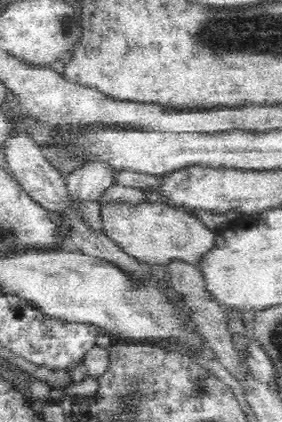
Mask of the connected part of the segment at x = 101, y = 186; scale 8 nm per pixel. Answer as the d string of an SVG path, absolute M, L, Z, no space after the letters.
M88 163L68 175L67 189L71 201L94 201L116 185L116 175L120 172L109 163Z

